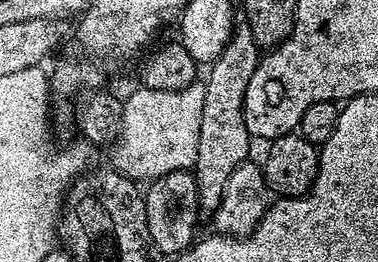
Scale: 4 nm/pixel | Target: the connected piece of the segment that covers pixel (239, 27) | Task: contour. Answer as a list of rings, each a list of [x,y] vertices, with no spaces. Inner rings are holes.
[[[244,18],[233,21],[233,28],[223,52],[209,65],[210,73],[204,76],[204,114],[200,114],[200,146],[196,146],[196,162],[192,169],[196,178],[198,206],[203,213],[212,214],[220,206],[220,198],[224,194],[224,185],[228,182],[228,174],[236,170],[236,166],[247,163],[252,145],[252,137],[244,122],[244,94],[248,90],[248,82],[256,70],[260,59],[260,49],[256,38],[252,38],[252,26]]]

